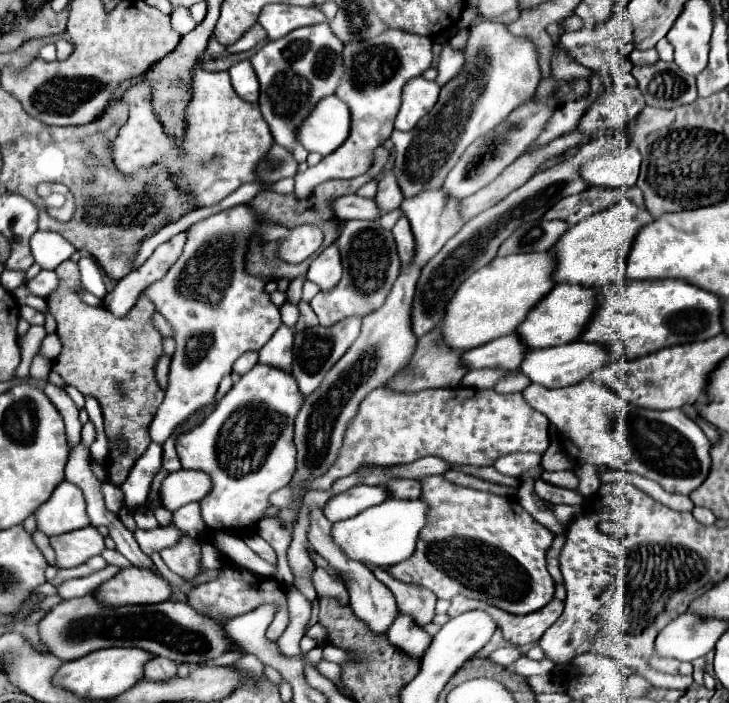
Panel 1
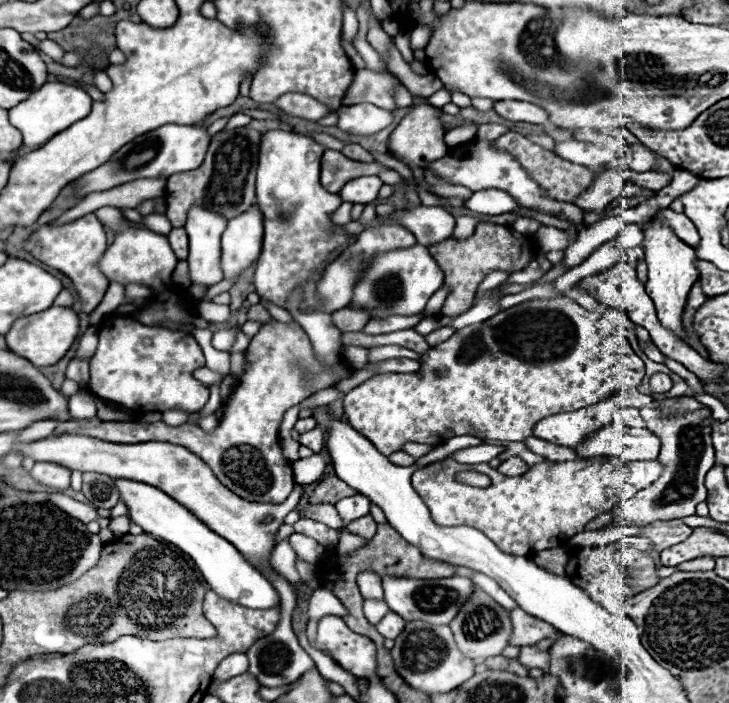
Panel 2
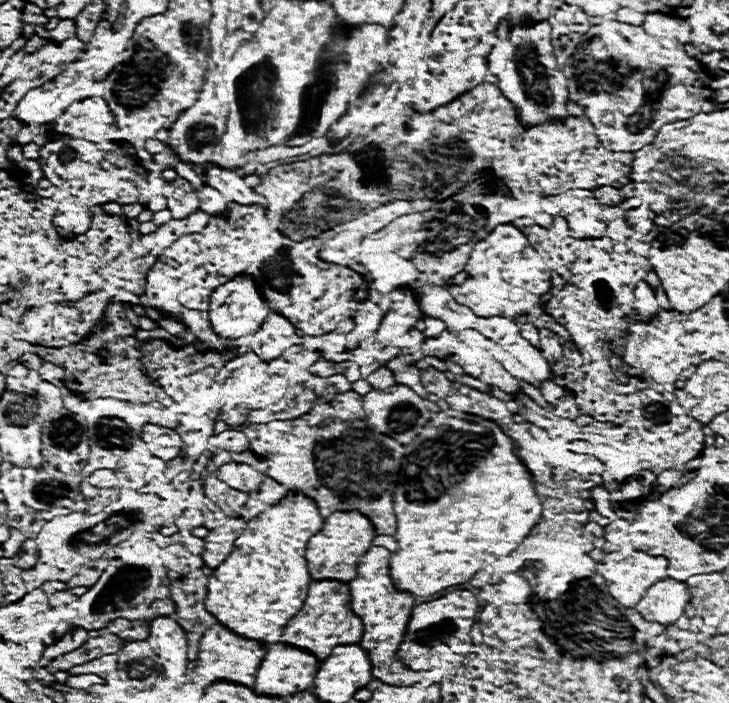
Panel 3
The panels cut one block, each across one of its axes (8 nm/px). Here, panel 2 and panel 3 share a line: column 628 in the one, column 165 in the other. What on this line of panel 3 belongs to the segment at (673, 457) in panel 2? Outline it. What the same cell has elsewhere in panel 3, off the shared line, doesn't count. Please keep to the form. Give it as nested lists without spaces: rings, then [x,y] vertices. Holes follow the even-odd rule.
[[[122,490],[116,500],[116,512],[104,514],[100,522],[94,522],[94,516],[86,514],[68,514],[68,516],[56,516],[54,520],[46,522],[36,538],[38,544],[38,564],[30,570],[24,570],[22,578],[26,582],[26,588],[40,588],[46,580],[60,580],[68,582],[72,576],[76,576],[82,568],[92,566],[98,558],[104,556],[106,548],[116,546],[118,542],[130,538],[134,532],[156,532],[160,530],[170,518],[174,518],[178,512],[174,502],[168,502],[156,494],[142,494],[136,490]]]

